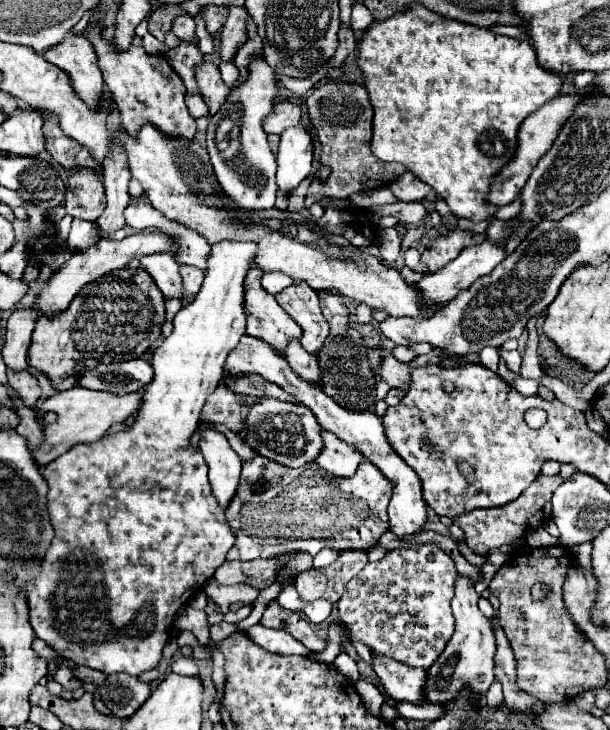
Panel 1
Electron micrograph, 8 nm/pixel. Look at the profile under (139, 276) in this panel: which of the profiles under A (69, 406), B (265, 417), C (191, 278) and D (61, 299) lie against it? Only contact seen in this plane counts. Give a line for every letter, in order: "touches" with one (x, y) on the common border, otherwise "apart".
A: touches (67, 389)
B: apart
C: apart
D: touches (74, 298)

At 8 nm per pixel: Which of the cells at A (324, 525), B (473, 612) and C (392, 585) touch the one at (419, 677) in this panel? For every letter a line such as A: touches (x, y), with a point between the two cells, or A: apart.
A: apart
B: touches (424, 687)
C: touches (400, 662)

